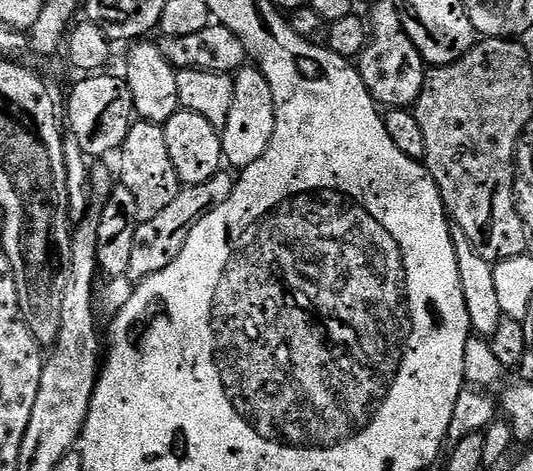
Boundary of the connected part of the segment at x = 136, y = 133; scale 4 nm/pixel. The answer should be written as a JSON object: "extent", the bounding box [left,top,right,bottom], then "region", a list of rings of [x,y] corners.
{"extent":[116,123,184,220],"region":[[[131,123],[130,132],[128,137],[124,137],[118,157],[116,175],[120,180],[120,186],[128,189],[132,193],[132,198],[136,200],[139,220],[158,216],[178,196],[184,186],[178,180],[176,165],[172,165],[172,157],[168,154],[168,144],[161,123]]]}

